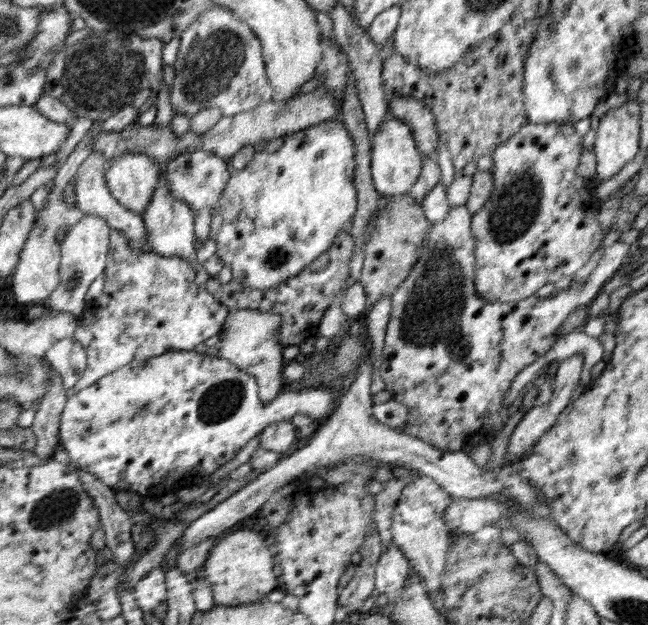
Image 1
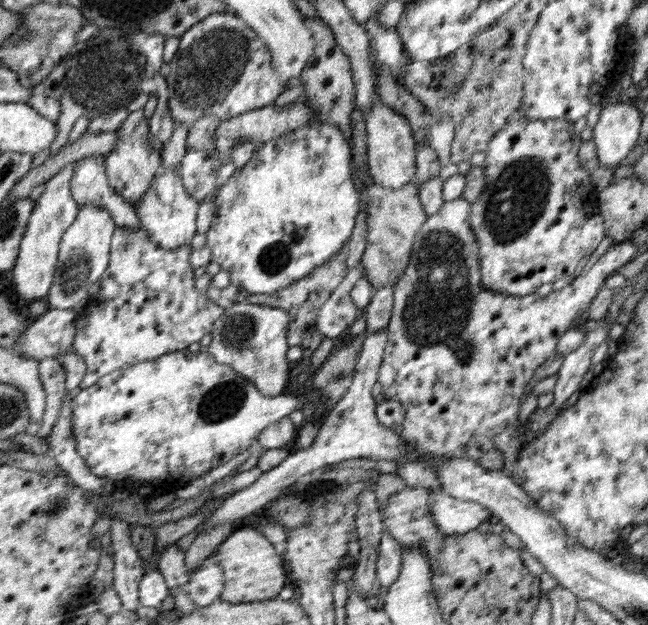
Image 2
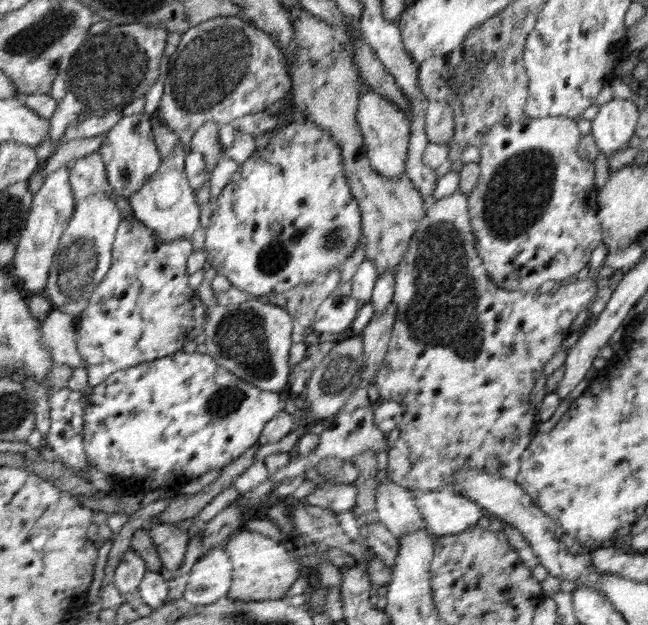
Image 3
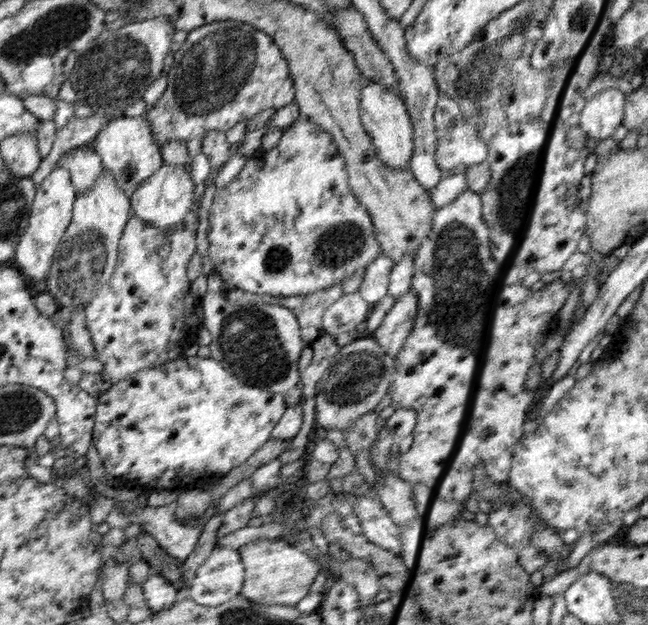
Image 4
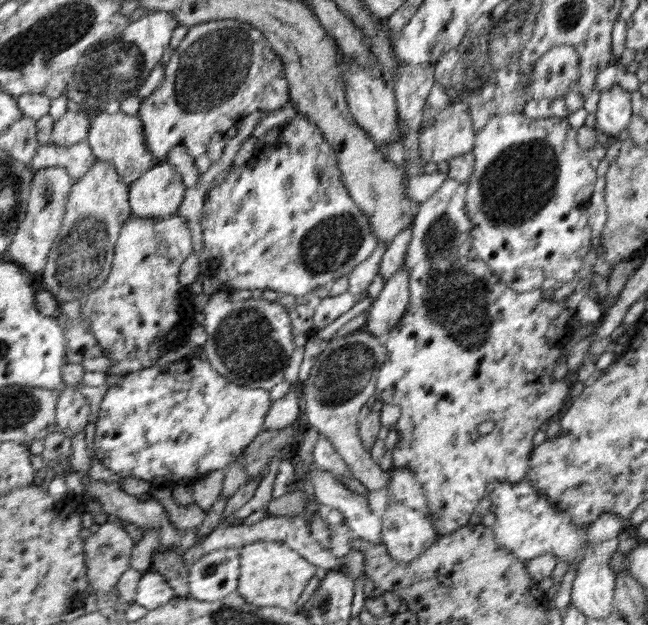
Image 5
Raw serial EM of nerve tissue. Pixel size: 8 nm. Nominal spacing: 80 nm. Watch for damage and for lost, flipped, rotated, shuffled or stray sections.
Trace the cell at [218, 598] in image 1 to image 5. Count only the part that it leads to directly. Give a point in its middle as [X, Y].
[272, 574]

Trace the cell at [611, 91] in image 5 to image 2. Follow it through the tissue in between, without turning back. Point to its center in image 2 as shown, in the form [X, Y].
[616, 134]

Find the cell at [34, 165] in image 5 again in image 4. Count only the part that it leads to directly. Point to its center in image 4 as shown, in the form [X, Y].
[86, 165]

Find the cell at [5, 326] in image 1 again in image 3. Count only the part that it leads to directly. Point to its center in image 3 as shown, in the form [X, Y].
[58, 333]

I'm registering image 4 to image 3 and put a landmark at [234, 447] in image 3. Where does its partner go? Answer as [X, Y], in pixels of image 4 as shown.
[242, 450]

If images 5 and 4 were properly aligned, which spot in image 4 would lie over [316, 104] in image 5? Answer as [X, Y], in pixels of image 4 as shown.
[321, 106]

